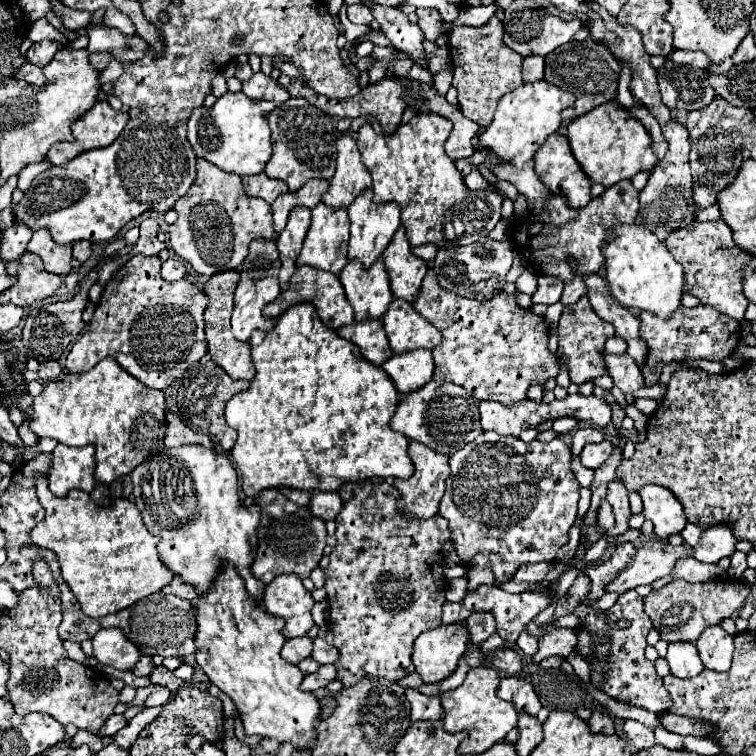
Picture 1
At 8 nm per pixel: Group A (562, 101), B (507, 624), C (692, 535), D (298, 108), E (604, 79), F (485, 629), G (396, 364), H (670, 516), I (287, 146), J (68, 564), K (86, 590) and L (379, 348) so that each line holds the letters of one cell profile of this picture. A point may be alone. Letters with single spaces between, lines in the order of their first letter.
A
B
C
D I
E
F
G
H
J K
L

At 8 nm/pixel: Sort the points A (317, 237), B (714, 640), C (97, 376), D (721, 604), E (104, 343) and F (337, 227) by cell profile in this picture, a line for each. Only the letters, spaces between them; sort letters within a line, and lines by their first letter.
A F
B
C
D
E

